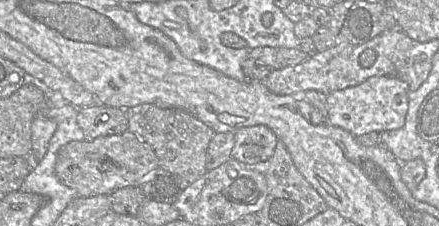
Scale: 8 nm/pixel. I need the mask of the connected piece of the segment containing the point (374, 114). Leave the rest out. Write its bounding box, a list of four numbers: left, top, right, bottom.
[326,76,409,137]

